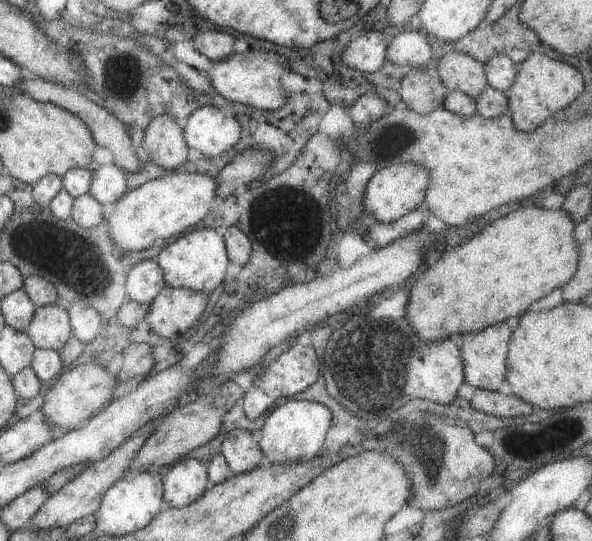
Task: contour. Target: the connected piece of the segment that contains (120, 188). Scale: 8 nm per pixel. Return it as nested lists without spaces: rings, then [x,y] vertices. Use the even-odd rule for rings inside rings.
[[[114,164],[92,170],[88,194],[101,205],[118,200],[126,190],[126,173]]]

